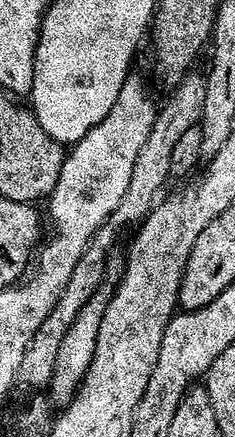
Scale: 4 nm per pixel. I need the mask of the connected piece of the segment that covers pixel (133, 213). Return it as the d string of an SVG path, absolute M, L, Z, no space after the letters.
M197 70L190 71L172 89L173 92L166 98L157 109L157 117L151 126L151 134L147 134L147 142L139 149L139 155L135 157L135 166L131 170L131 182L127 182L127 194L119 202L119 206L113 211L107 221L107 226L101 228L93 235L93 241L83 250L75 270L71 270L71 278L67 278L67 286L59 294L51 314L43 318L43 326L35 330L35 338L27 346L23 354L23 366L19 366L19 380L23 385L30 384L33 388L44 389L48 385L49 378L55 368L55 354L59 354L59 346L63 342L63 336L67 330L71 330L71 322L87 306L87 302L102 287L101 279L105 276L105 263L109 260L109 251L117 240L117 231L124 224L136 225L149 215L150 208L162 195L161 187L165 179L171 176L171 153L179 143L179 137L192 128L198 127L203 114L203 97L207 94L204 75Z

